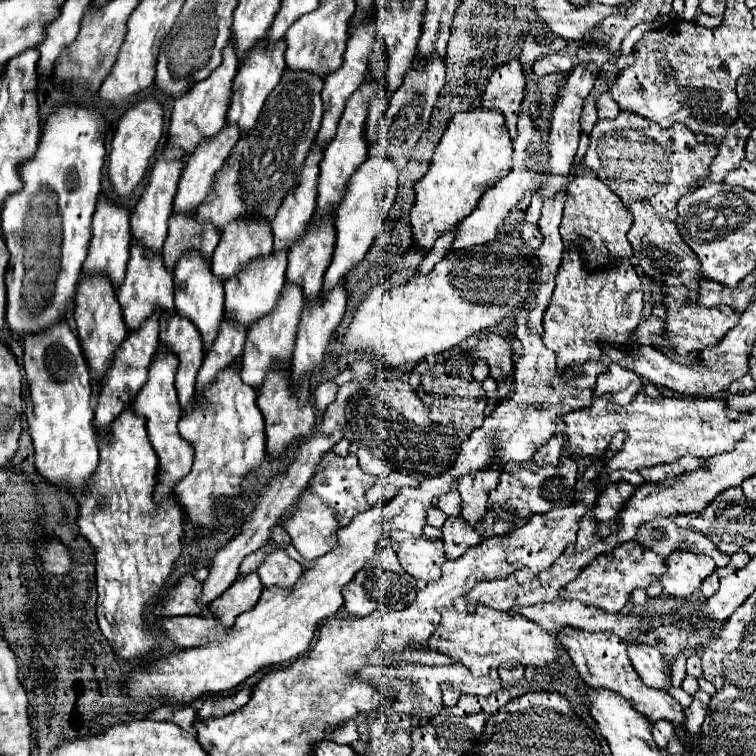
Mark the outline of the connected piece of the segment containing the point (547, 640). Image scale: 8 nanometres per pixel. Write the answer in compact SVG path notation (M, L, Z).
M465 596L457 598L449 608L443 610L439 628L429 636L427 642L415 644L415 648L445 654L453 662L469 668L473 676L487 676L491 670L515 668L517 664L543 668L557 658L557 640L547 630L535 626L535 622L527 622L525 618L507 616L507 612L487 610L487 606L479 606L475 614L469 614L465 610Z

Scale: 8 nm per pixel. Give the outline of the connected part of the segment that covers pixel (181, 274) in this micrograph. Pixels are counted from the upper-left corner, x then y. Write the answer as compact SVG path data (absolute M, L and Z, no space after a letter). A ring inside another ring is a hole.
M195 250L183 254L183 258L179 258L175 264L175 308L181 316L189 318L197 326L205 350L211 348L213 340L217 338L217 330L223 320L223 298L223 280L213 274L209 262Z

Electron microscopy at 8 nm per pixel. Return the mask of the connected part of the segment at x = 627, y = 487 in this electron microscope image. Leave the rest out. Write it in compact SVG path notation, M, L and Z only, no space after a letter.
M619 480L619 482L611 482L603 488L603 492L599 494L599 500L593 508L597 520L599 520L599 528L601 534L607 534L607 530L611 530L611 526L615 526L615 518L619 516L619 510L623 506L623 502L627 502L627 498L631 498L635 486Z

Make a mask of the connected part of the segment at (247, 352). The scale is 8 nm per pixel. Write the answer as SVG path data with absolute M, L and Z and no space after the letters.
M285 282L275 310L271 310L271 314L259 318L259 322L255 322L247 328L247 340L245 340L245 348L243 348L243 356L241 356L241 378L245 384L259 390L263 384L263 378L269 374L275 360L291 362L293 348L295 348L297 322L299 322L303 304L305 304L303 288L293 282Z

